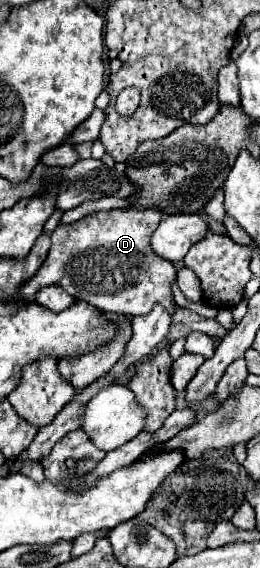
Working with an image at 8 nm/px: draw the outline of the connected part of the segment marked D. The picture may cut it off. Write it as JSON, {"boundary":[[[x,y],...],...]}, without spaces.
{"boundary":[[[109,210],[109,212],[93,212],[79,222],[73,224],[59,224],[51,238],[51,248],[47,260],[39,268],[39,272],[25,282],[21,288],[21,298],[33,302],[35,292],[43,286],[57,284],[65,288],[73,298],[85,300],[95,308],[105,312],[123,314],[123,316],[137,316],[149,314],[155,304],[163,304],[169,314],[175,312],[175,298],[173,298],[173,282],[175,282],[175,268],[169,260],[153,256],[149,246],[149,238],[161,220],[161,212],[157,210]]]}

